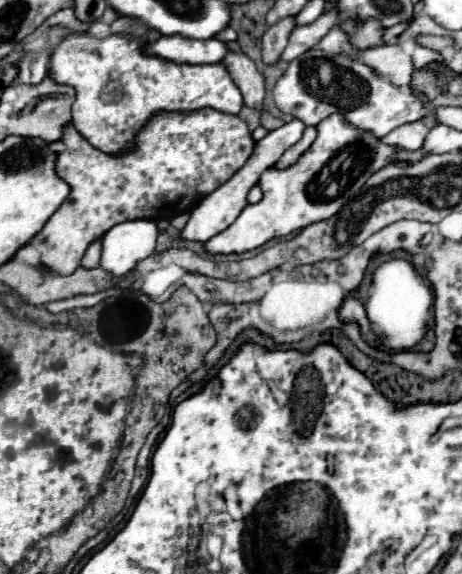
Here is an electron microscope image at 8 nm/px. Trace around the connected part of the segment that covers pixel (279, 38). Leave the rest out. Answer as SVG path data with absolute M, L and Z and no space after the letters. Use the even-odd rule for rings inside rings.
M288 16L288 18L278 20L276 24L272 24L264 32L264 36L262 36L262 58L266 64L274 64L280 58L292 30L294 30L294 16Z

